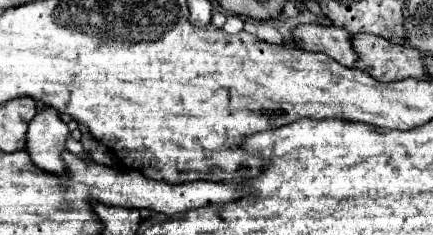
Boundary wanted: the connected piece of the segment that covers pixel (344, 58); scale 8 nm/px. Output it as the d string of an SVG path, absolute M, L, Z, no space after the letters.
M301 24L293 30L293 40L301 50L323 52L343 66L353 66L357 60L349 32L337 26Z

